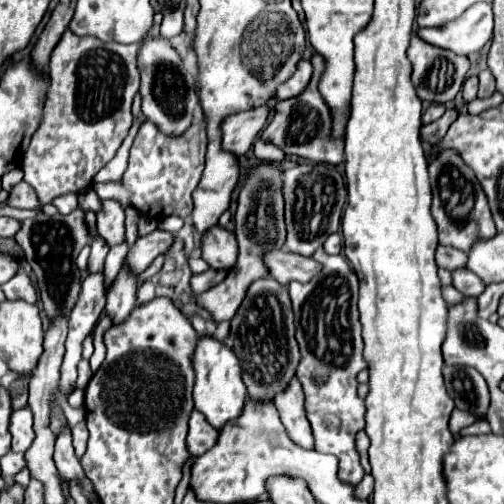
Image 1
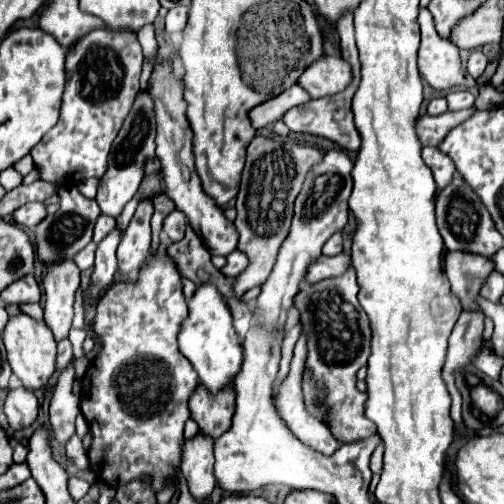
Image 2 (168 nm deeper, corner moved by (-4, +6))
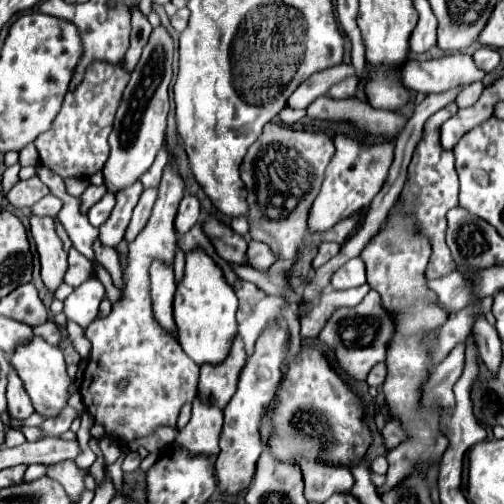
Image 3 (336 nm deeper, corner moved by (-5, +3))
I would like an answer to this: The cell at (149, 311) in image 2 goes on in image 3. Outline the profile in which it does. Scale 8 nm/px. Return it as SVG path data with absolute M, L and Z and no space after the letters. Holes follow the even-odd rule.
M169 163L163 171L163 179L159 185L159 197L155 201L153 213L145 229L139 233L139 237L129 245L129 257L127 257L127 269L123 273L125 287L121 289L121 299L113 303L111 313L105 319L95 319L87 329L85 335L91 341L93 349L87 359L87 369L83 373L81 383L81 397L85 411L93 415L97 425L105 427L105 433L117 437L119 445L133 441L141 435L153 435L159 427L177 427L179 411L185 403L191 403L197 395L197 381L199 381L199 365L187 359L183 355L175 335L171 331L163 329L161 323L155 319L153 303L151 303L151 279L149 279L149 267L153 261L161 261L167 267L175 261L175 249L177 249L177 233L173 227L175 211L179 207L179 201L183 199L185 183L177 173L175 163ZM121 379L127 381L127 387L119 387Z

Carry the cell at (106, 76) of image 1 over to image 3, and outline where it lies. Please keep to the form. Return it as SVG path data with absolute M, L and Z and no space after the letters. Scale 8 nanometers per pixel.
M95 59L87 71L83 81L67 93L59 115L55 117L53 129L39 135L35 139L35 147L39 151L41 165L49 167L53 173L65 177L91 177L103 169L107 161L107 137L113 131L113 119L121 105L123 91L129 83L131 73L123 63L109 63Z

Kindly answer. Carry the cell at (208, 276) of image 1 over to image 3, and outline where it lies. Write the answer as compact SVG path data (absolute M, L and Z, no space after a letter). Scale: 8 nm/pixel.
M249 241L247 247L247 265L257 271L267 271L275 263L275 255L271 255L271 249L265 243Z

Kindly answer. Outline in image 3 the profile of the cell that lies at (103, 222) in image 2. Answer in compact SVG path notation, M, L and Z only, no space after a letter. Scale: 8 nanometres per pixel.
M105 193L103 199L101 199L99 203L95 203L95 207L91 207L91 211L87 213L89 223L91 223L93 227L101 227L101 225L109 219L113 207L115 207L115 197L111 197L109 193Z

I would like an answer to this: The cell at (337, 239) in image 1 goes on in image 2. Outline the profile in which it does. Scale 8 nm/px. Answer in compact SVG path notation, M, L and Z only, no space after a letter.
M336 232L326 244L324 244L324 248L322 248L322 254L324 256L334 256L334 254L340 254L342 252L342 234L340 232Z

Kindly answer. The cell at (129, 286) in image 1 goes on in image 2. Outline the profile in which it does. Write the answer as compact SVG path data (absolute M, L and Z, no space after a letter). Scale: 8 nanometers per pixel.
M144 198L138 204L138 208L122 236L122 242L118 246L118 270L122 276L136 272L136 268L142 266L142 262L146 260L146 256L150 252L152 212L154 212L152 198Z

